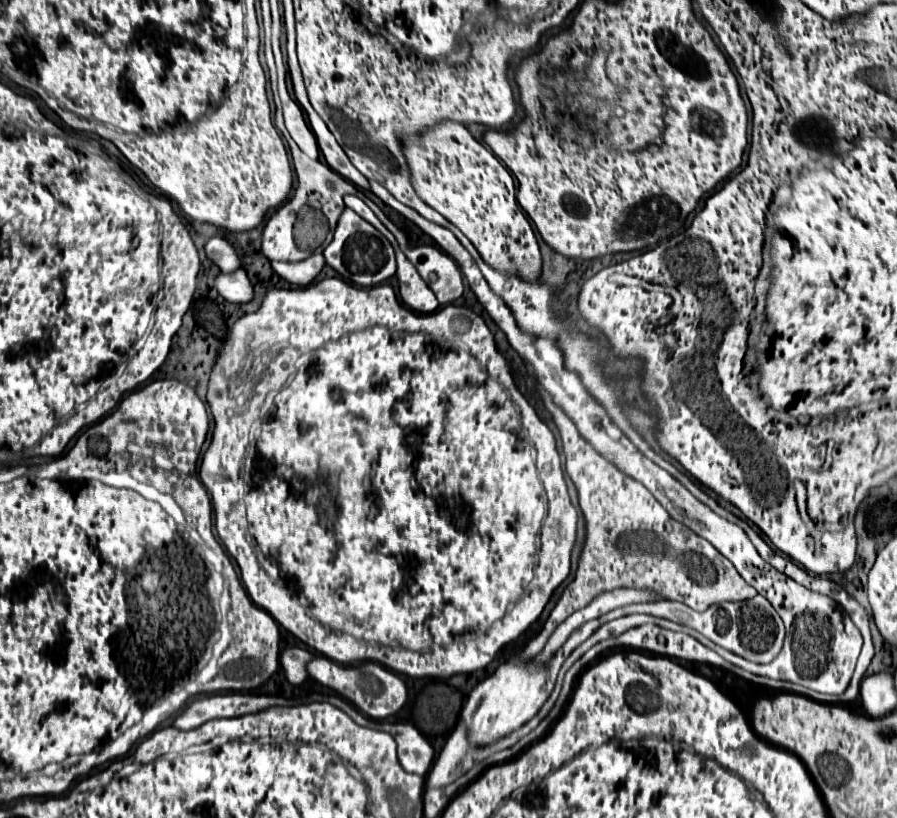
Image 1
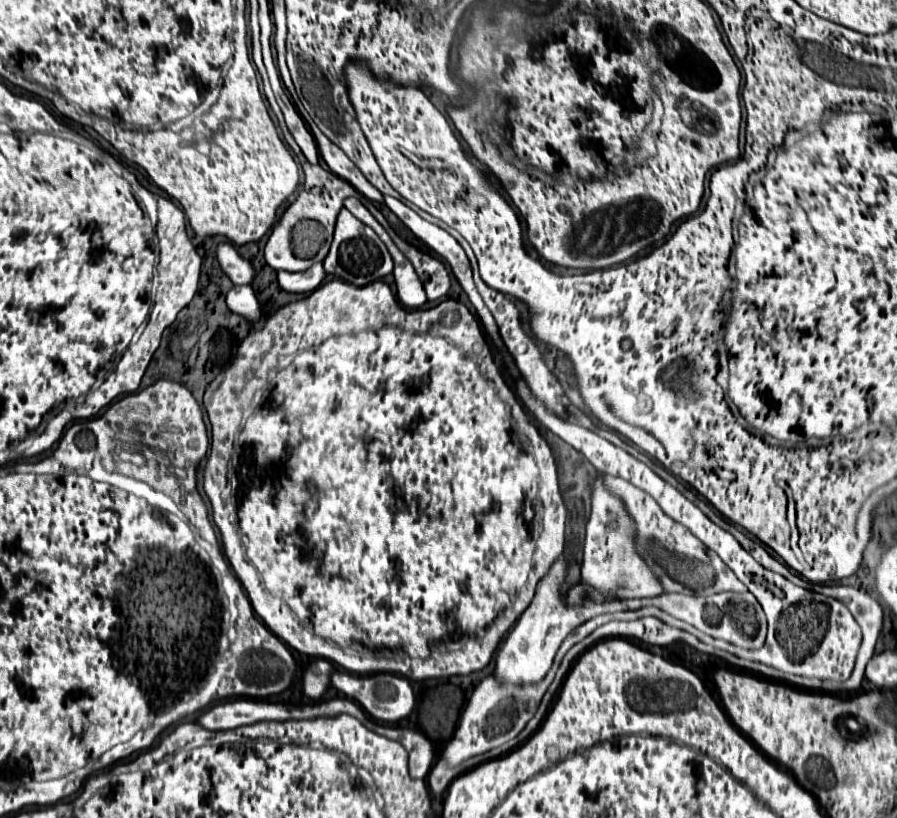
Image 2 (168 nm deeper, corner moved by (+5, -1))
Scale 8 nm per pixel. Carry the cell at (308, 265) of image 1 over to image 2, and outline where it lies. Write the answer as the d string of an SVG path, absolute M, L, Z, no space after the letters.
M314 263L310 269L300 273L278 271L278 283L288 293L310 293L322 283L324 277L326 277L326 271L322 263Z

